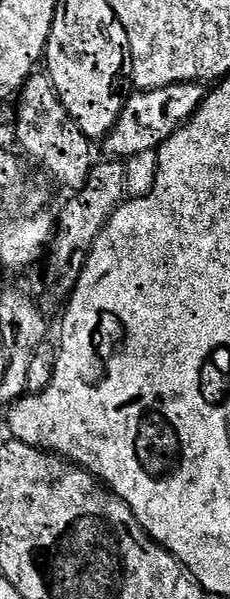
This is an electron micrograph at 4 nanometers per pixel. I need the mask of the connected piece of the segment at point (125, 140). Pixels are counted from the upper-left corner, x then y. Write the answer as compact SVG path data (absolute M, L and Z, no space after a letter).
M194 81L132 92L126 98L117 123L111 132L102 138L102 156L107 159L126 159L141 151L158 150L159 146L164 145L182 125L190 121L192 115L199 110L204 96L204 86Z

